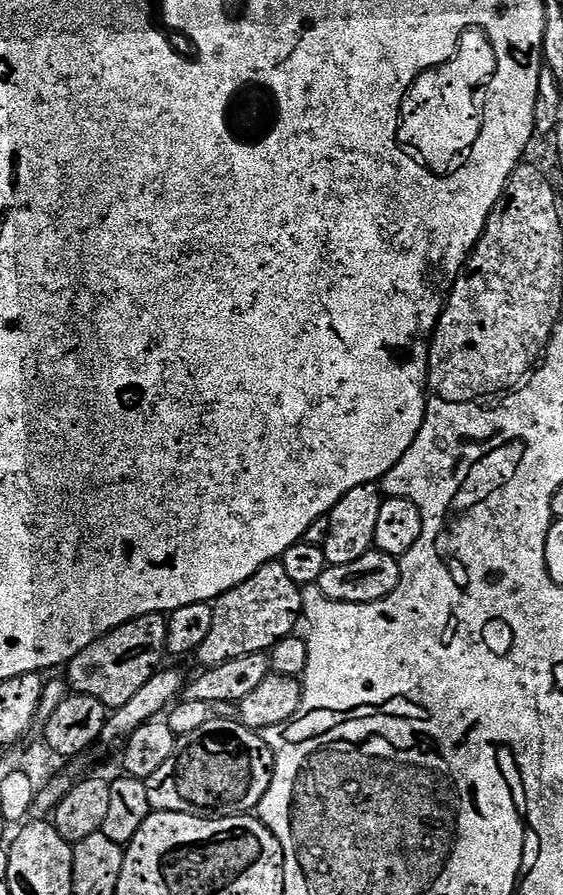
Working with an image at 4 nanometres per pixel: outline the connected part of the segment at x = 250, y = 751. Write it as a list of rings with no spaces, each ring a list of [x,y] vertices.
[[[213,718],[192,734],[179,737],[173,756],[167,759],[156,774],[144,780],[146,794],[154,812],[181,812],[203,816],[238,816],[259,809],[262,798],[272,781],[274,757],[267,739],[259,731],[253,731],[239,719]]]

